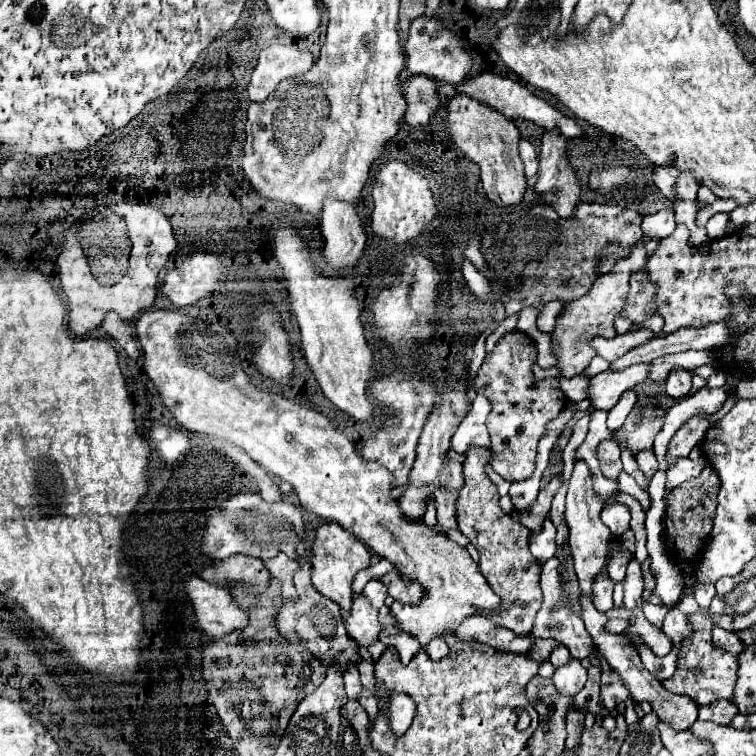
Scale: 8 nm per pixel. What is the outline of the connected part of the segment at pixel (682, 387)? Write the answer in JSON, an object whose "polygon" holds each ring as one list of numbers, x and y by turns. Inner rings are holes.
{"polygon":[[683,367,671,369,671,375,667,375,665,391,669,397,675,397,675,399,685,397,691,391,691,373]]}

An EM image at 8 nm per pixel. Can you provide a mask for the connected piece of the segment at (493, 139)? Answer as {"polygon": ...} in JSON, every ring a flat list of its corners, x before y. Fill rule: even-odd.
{"polygon":[[455,93,445,101,443,127,449,131,453,143,463,151,463,155,469,157,473,163,477,163,477,167,481,169,481,183,487,197,495,205,503,205,503,207,519,205,527,183,523,175,523,163,519,159,519,149,517,149,519,131,515,123,505,115,501,115,491,105,481,103,465,93]]}

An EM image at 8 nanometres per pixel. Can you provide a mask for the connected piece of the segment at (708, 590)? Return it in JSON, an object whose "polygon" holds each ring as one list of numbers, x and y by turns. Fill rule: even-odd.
{"polygon":[[709,581,707,583,695,583,695,587,693,587,693,595,701,607,709,607,713,593,715,593,715,585]]}

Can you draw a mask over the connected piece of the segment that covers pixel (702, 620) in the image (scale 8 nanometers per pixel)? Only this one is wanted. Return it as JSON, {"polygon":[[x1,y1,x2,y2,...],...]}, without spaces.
{"polygon":[[703,611,689,615,687,623,691,627,691,635,685,637,679,645,677,669,675,669,673,677,661,681,661,685,671,693,691,697,697,705,709,705,719,699,731,699,731,691,735,685,735,671,737,671,735,657,729,651,725,651,723,647,717,647,713,643,713,639,711,639,713,619,707,617]]}

